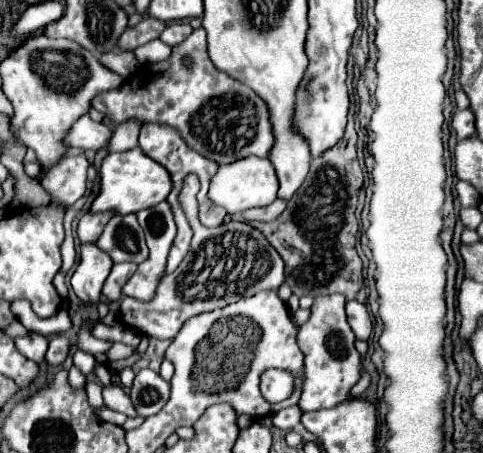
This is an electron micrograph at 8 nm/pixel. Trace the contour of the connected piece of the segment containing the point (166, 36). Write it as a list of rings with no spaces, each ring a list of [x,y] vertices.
[[[170,23],[164,31],[162,31],[162,41],[164,43],[168,43],[168,45],[172,45],[174,47],[174,43],[182,43],[188,35],[192,33],[192,27],[188,25],[188,23]]]

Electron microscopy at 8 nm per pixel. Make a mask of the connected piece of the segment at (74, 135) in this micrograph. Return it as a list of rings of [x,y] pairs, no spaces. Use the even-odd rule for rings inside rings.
[[[82,115],[72,129],[68,131],[68,135],[64,137],[64,145],[66,147],[76,147],[76,149],[106,149],[108,141],[110,141],[112,133],[110,127],[104,123],[94,123],[88,115]]]

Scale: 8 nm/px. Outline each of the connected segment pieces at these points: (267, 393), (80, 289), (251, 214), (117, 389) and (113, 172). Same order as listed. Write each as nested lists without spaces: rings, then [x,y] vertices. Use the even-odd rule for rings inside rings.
[[[272,369],[272,371],[262,375],[262,381],[260,381],[262,395],[270,403],[278,403],[278,401],[290,397],[290,393],[292,393],[292,381],[294,381],[294,377],[288,375],[288,371]]]
[[[96,245],[80,247],[80,263],[76,265],[70,283],[82,305],[96,305],[100,301],[100,291],[110,269],[112,259]]]
[[[276,199],[272,205],[268,207],[260,207],[260,209],[248,209],[242,213],[242,219],[246,221],[274,221],[282,211],[285,210],[287,202],[284,199]]]
[[[108,385],[102,389],[102,397],[104,397],[104,405],[110,407],[110,409],[115,411],[120,411],[120,413],[126,413],[128,417],[136,417],[136,411],[130,403],[130,397],[128,393],[120,385]]]
[[[140,147],[128,149],[124,153],[112,153],[104,159],[100,167],[100,193],[92,201],[90,213],[104,213],[104,211],[114,211],[116,215],[138,213],[140,209],[148,209],[154,203],[164,201],[168,197],[168,191],[172,189],[170,183],[172,181],[168,179],[164,167],[152,161],[148,155],[144,155]]]

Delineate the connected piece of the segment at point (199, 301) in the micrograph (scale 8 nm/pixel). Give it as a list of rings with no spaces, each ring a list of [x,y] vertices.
[[[230,221],[226,225],[222,223],[216,229],[196,223],[192,229],[194,239],[190,253],[176,271],[164,275],[156,297],[150,303],[140,303],[132,297],[122,299],[120,319],[130,329],[156,339],[174,339],[190,317],[226,307],[244,297],[252,297],[258,291],[278,289],[284,283],[284,261],[280,253],[256,227],[248,225],[246,221]]]

